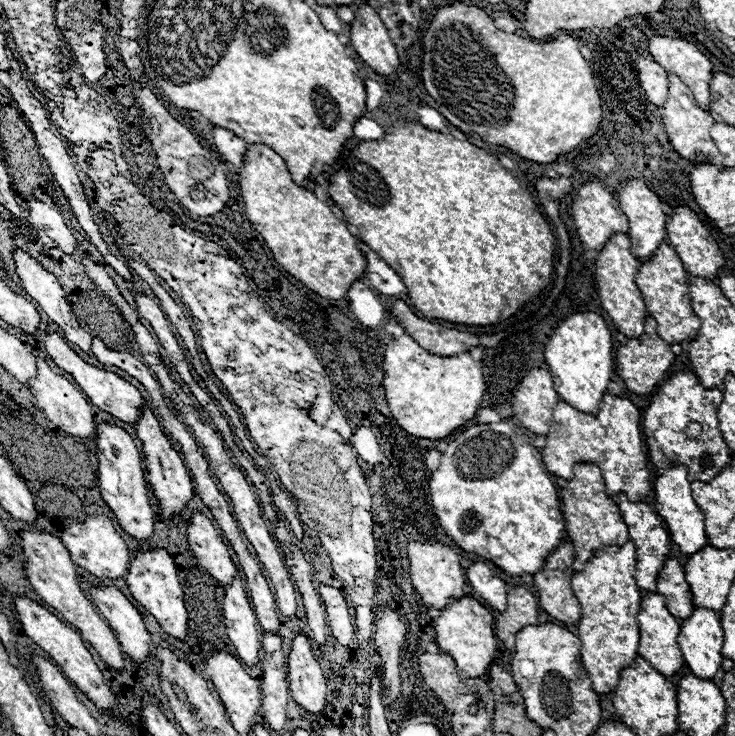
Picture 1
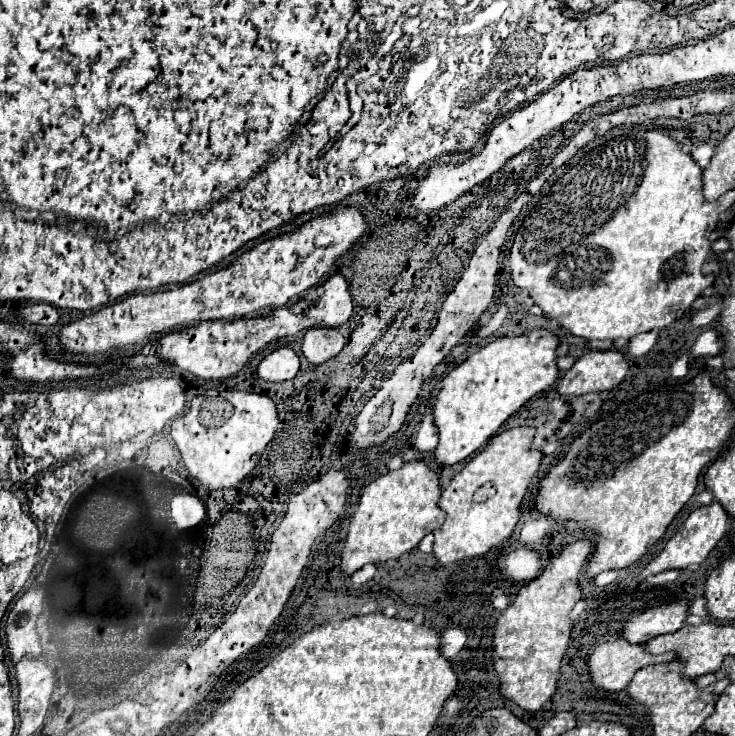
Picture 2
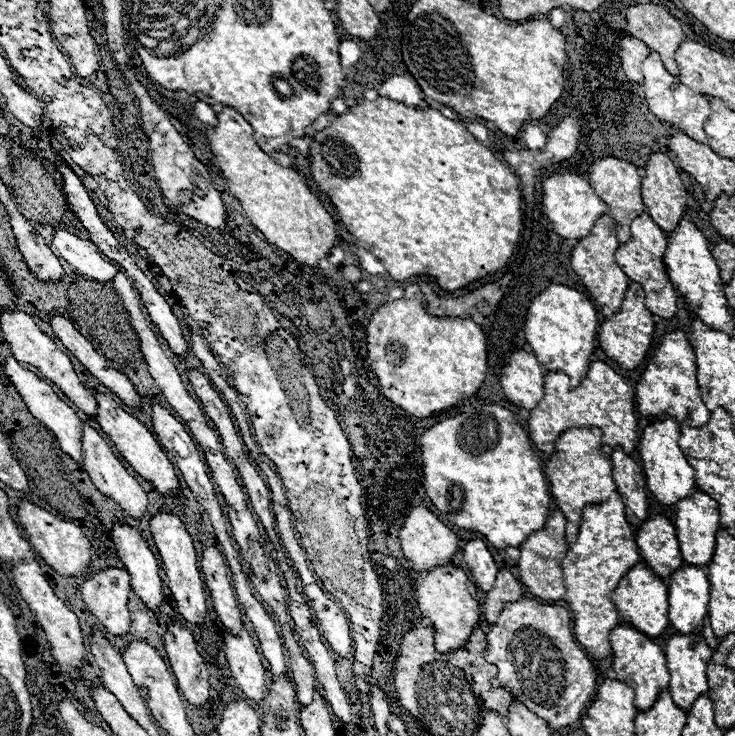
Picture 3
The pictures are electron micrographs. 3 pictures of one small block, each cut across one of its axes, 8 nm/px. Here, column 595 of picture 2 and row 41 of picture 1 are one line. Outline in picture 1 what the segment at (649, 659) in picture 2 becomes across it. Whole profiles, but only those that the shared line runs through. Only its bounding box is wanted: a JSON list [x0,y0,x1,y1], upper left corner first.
[650,36,712,110]

